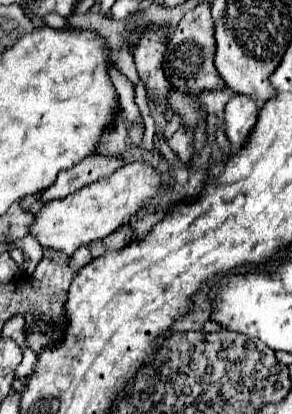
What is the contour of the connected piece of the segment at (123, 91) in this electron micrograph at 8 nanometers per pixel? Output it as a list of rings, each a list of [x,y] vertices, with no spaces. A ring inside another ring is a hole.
[[[115,64],[109,66],[109,74],[111,74],[113,86],[115,86],[115,90],[117,90],[121,108],[123,108],[123,112],[127,114],[127,122],[133,124],[133,122],[141,120],[141,112],[139,112],[139,108],[137,108],[137,104],[135,104],[135,88],[133,88],[133,82],[131,82],[121,70],[117,70]]]

